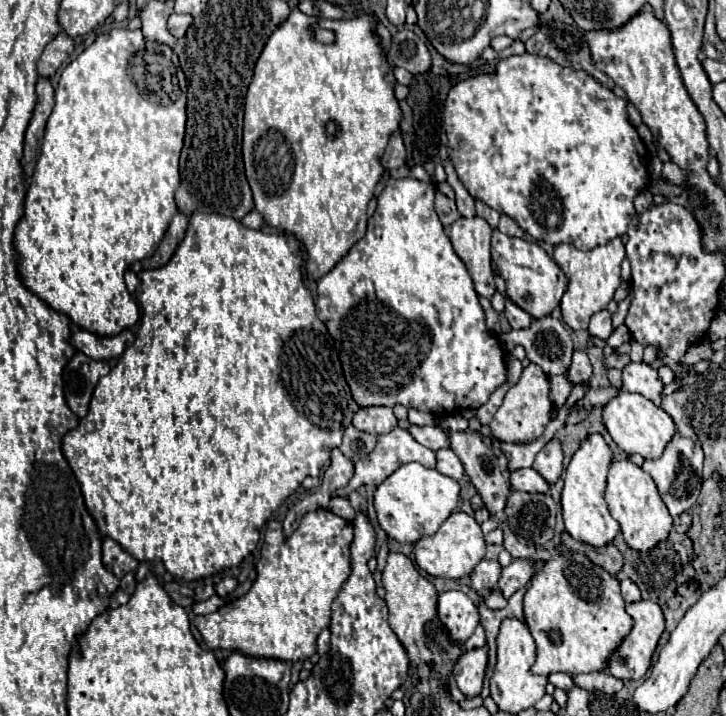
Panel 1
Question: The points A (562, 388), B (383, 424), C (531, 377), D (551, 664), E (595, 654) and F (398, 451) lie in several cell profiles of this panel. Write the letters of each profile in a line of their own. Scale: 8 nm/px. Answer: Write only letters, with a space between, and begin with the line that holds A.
A
B
C
D E
F

